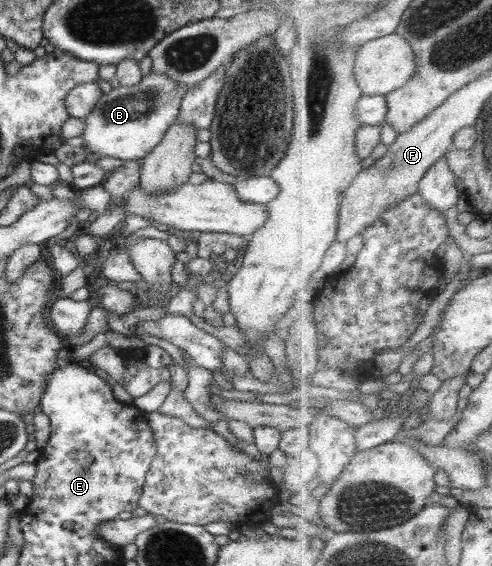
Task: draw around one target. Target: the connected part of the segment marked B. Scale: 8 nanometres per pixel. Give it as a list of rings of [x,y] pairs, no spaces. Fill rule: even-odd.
[[[153,73],[132,86],[119,86],[103,93],[84,117],[83,147],[95,157],[116,157],[123,162],[146,157],[162,141],[169,125],[177,120],[184,94],[190,90],[166,75]]]

